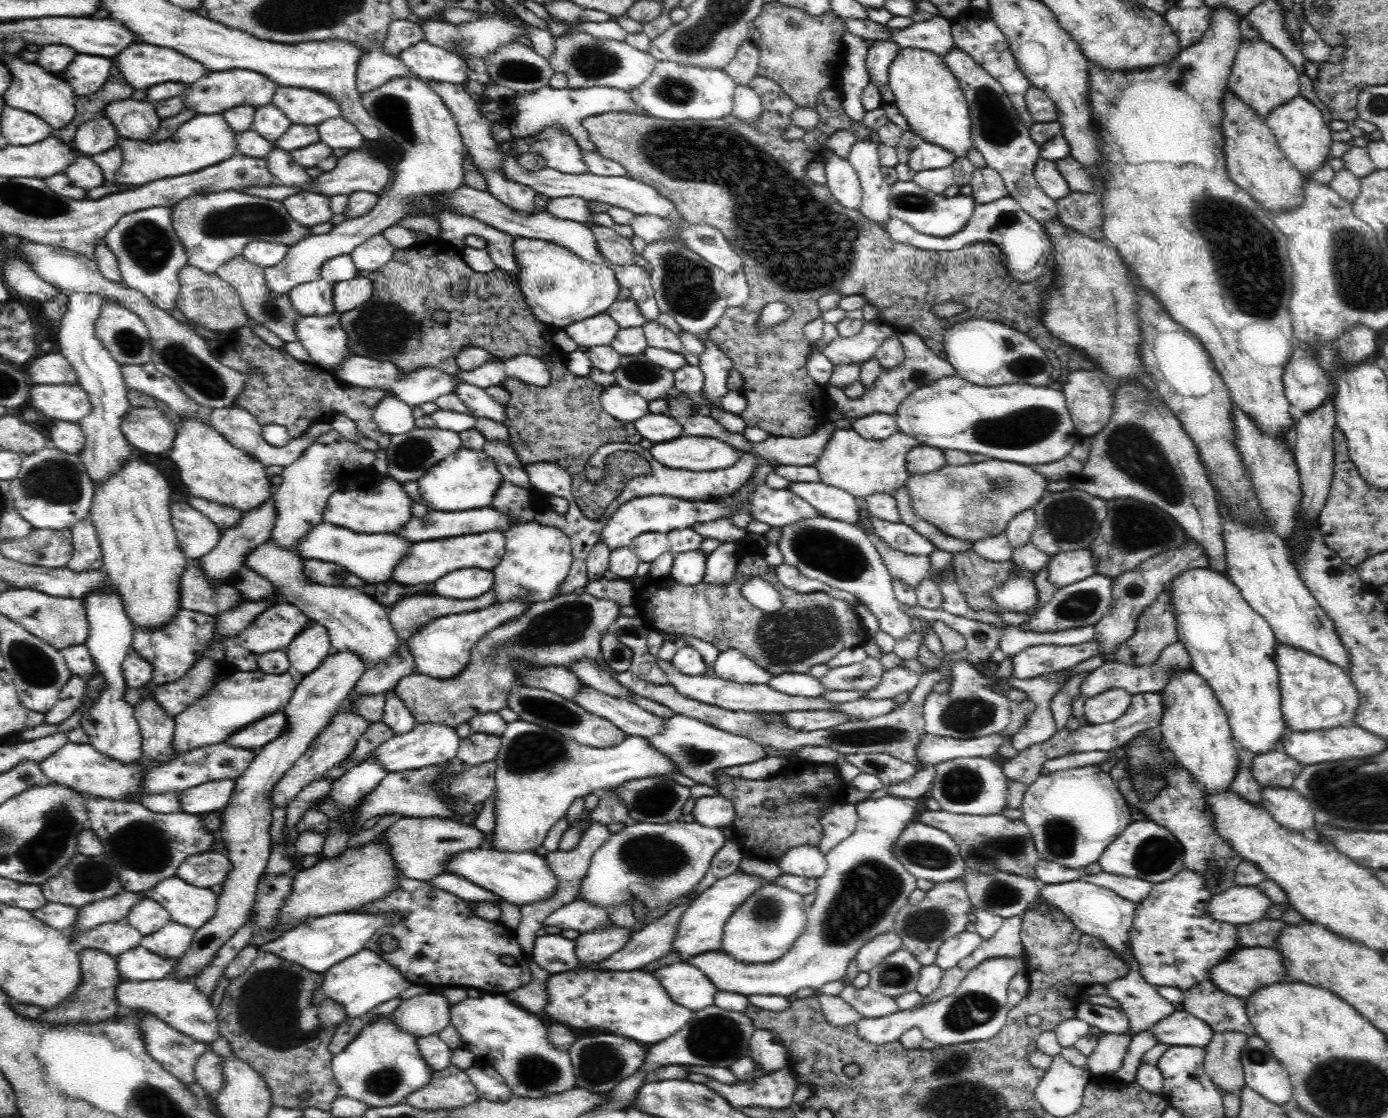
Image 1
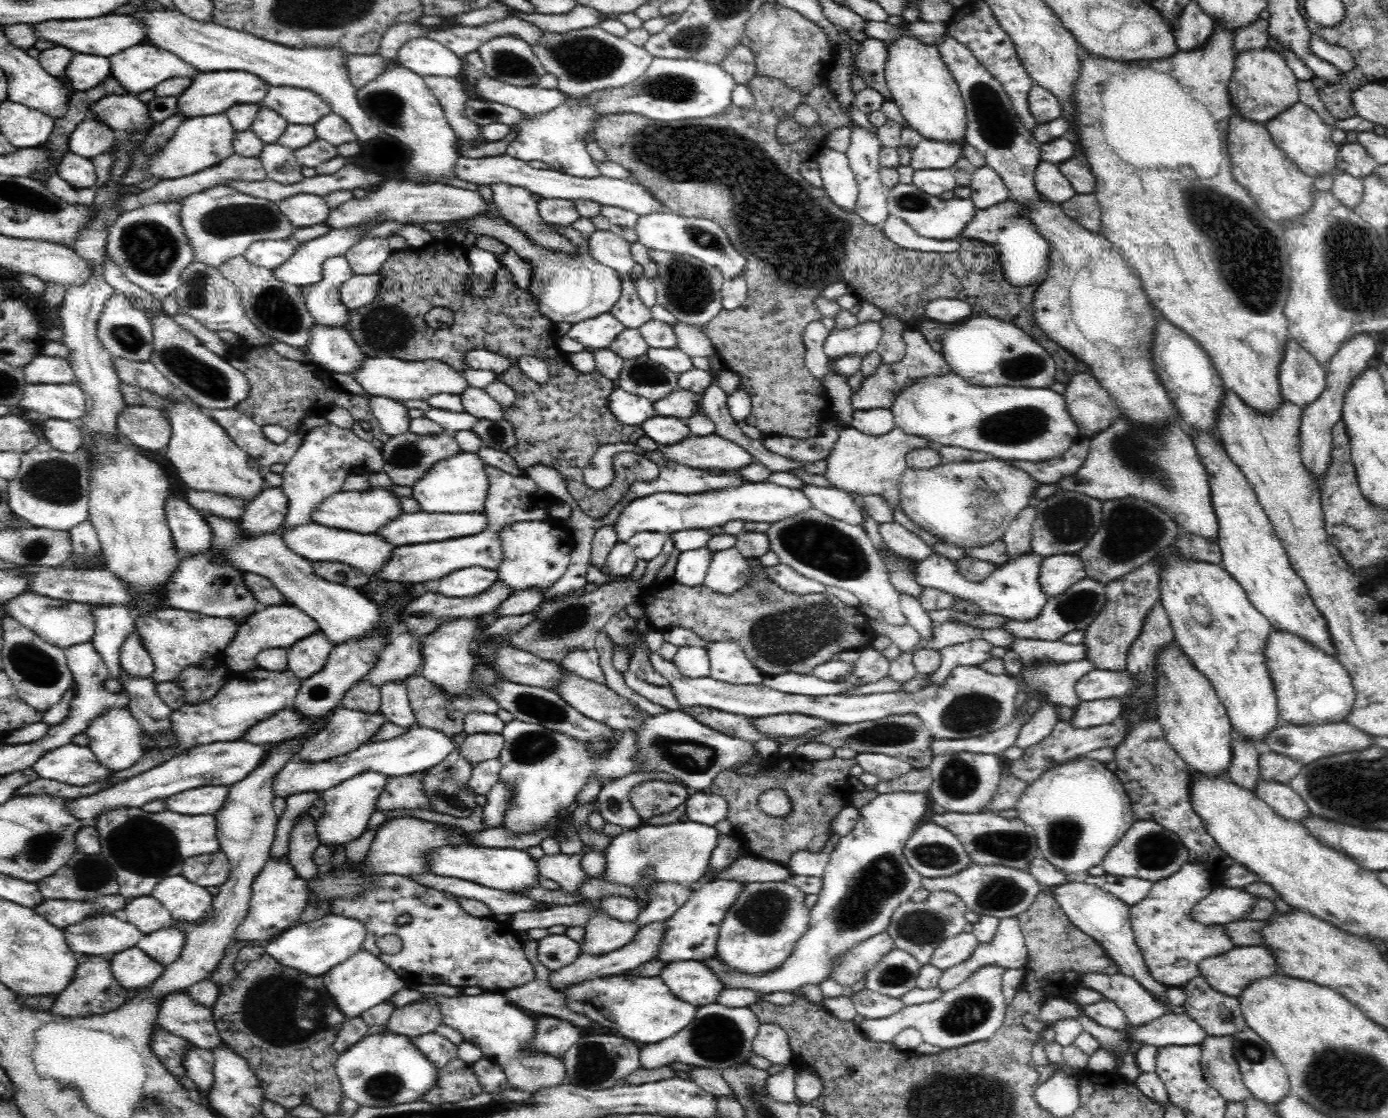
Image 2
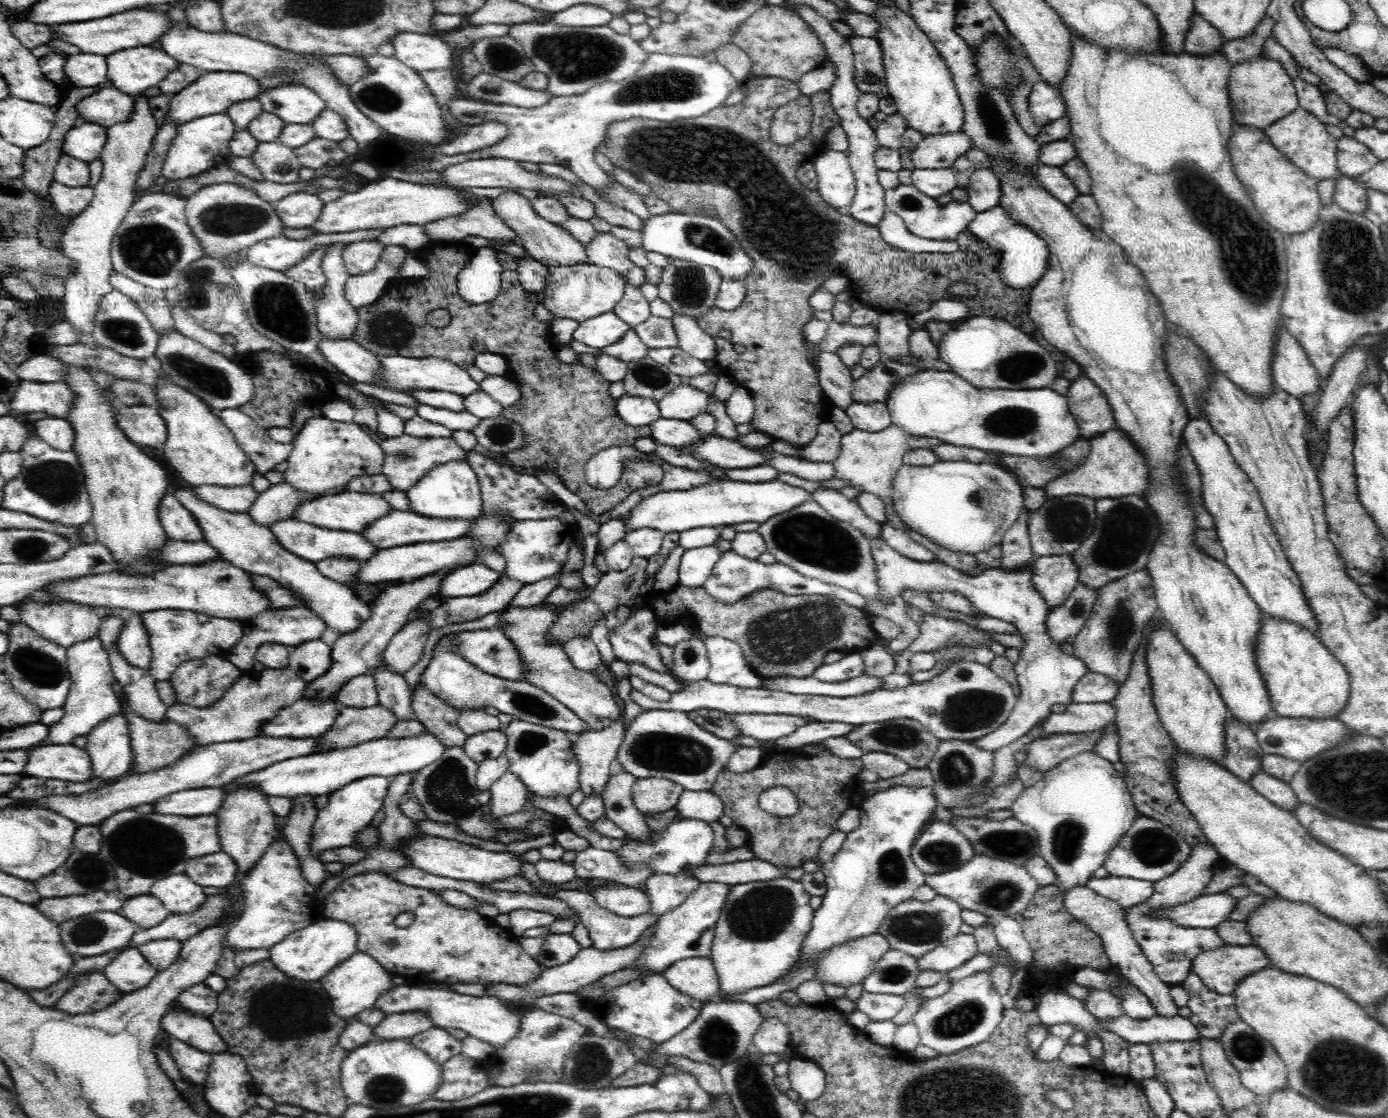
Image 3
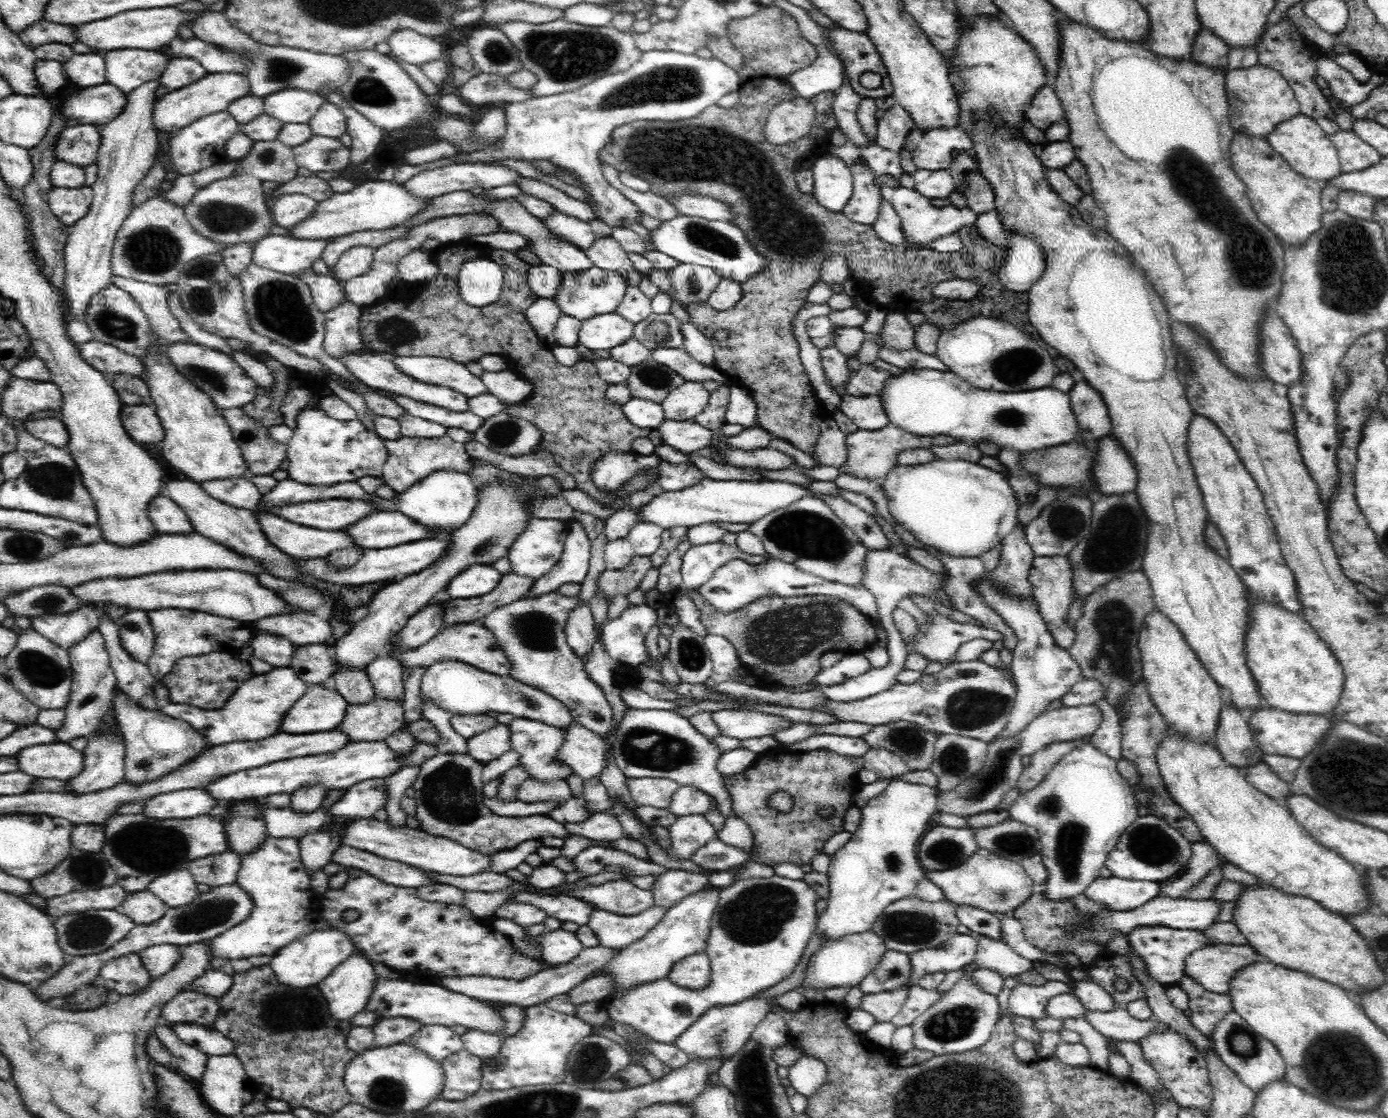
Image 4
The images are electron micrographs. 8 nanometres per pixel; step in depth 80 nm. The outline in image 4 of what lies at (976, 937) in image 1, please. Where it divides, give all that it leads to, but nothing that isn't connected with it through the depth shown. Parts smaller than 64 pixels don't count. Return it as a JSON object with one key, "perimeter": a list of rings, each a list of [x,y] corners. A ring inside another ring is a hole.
{"perimeter":[[[956,933],[956,936],[949,938],[937,947],[926,947],[922,952],[910,955],[912,961],[911,979],[909,986],[916,985],[916,982],[930,974],[930,972],[945,973],[962,969],[966,964],[976,960],[977,954],[976,937]]]}

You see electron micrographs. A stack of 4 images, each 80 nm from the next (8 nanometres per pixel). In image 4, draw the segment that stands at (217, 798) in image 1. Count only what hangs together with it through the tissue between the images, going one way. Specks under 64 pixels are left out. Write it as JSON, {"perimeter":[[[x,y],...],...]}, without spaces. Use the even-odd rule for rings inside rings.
{"perimeter":[[[205,788],[175,790],[148,799],[144,802],[143,813],[159,820],[196,818],[209,814],[219,802]]]}

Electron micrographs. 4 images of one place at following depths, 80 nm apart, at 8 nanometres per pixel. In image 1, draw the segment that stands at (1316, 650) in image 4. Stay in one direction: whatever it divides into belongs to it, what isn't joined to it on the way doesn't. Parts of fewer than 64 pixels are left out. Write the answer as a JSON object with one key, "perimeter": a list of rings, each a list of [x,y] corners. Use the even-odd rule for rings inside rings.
{"perimeter":[[[1282,643],[1275,646],[1275,661],[1279,672],[1281,711],[1288,731],[1325,731],[1354,724],[1359,694],[1346,671]]]}

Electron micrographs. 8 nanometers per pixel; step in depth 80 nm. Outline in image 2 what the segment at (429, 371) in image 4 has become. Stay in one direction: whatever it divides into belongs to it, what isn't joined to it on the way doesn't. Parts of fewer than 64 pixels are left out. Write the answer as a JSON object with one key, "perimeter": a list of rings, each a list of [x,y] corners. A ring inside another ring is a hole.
{"perimeter":[[[368,357],[363,360],[360,367],[355,369],[354,373],[348,375],[352,376],[352,379],[366,391],[366,394],[402,401],[402,404],[410,400],[428,401],[432,396],[439,394],[460,395],[469,388],[468,382],[460,373],[436,361],[411,364],[396,358]]]}

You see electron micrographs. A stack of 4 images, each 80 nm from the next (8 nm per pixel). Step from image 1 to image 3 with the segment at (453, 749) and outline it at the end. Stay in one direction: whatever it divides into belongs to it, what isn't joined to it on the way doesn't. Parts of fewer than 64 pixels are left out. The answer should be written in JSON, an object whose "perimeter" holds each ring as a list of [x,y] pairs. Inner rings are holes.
{"perimeter":[[[426,730],[420,734],[399,739],[387,737],[369,740],[356,746],[336,749],[327,753],[312,753],[306,756],[289,758],[268,766],[268,768],[254,771],[240,777],[233,783],[223,787],[226,793],[244,784],[257,784],[261,791],[268,796],[284,796],[293,799],[308,795],[328,795],[345,784],[366,778],[366,776],[384,776],[393,778],[399,774],[411,773],[415,775],[419,770],[436,762],[447,748],[438,740],[434,733]]]}

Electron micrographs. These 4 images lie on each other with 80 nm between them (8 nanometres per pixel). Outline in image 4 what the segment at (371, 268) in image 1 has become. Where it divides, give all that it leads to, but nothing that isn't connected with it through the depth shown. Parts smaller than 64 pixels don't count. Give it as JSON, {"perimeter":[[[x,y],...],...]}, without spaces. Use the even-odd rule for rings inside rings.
{"perimeter":[[[364,244],[352,246],[335,262],[335,276],[344,282],[362,276],[370,270],[375,250],[376,248]]]}

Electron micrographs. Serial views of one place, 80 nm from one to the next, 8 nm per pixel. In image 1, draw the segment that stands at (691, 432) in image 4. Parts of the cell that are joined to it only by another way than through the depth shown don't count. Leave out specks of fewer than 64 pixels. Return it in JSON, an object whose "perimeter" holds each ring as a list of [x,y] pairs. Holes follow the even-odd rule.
{"perimeter":[[[646,414],[632,425],[642,438],[652,443],[668,442],[682,436],[682,425],[665,414]]]}

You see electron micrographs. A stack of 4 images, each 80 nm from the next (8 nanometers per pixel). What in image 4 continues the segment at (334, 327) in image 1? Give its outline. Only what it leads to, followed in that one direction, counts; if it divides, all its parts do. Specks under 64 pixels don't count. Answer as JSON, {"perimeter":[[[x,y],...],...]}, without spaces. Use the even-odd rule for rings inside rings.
{"perimeter":[[[357,351],[356,353],[347,353],[343,355],[339,362],[347,367],[347,370],[363,385],[370,389],[386,390],[399,394],[401,397],[407,396],[411,400],[416,400],[422,404],[432,404],[438,408],[446,408],[450,412],[468,411],[468,398],[454,390],[438,386],[429,386],[421,384],[408,376],[400,373],[396,366],[391,362],[390,356],[383,356],[378,353],[366,351]]]}

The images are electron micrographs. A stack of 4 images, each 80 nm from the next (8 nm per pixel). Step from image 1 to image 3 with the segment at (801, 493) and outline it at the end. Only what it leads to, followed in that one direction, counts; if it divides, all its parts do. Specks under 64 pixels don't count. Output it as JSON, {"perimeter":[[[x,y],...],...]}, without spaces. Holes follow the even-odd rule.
{"perimeter":[[[819,488],[810,493],[810,496],[830,516],[851,524],[854,528],[863,532],[866,538],[872,539],[880,536],[881,524],[872,520],[856,501],[848,499],[840,491]]]}

